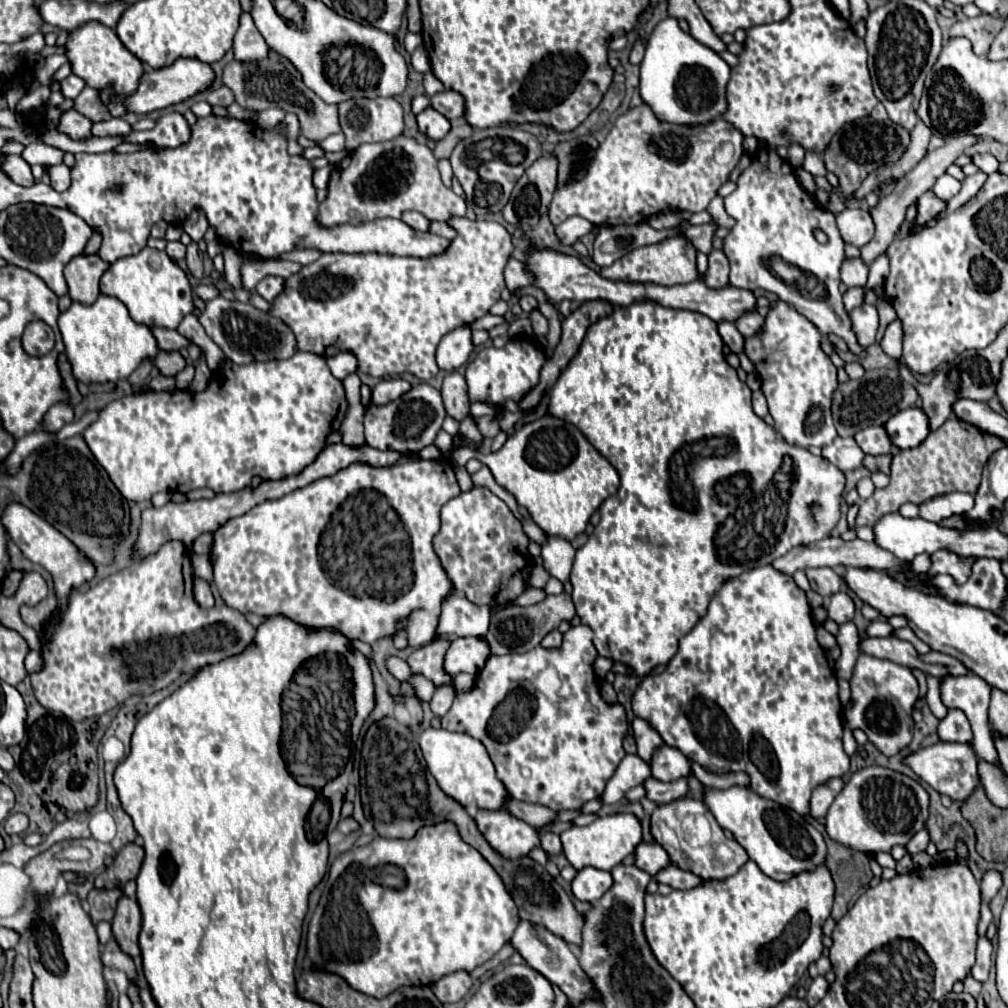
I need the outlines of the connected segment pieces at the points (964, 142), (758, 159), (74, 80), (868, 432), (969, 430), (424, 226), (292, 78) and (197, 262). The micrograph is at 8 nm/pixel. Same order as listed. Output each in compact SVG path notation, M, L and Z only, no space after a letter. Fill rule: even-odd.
M969 135L969 137L955 137L955 139L951 139L947 145L943 145L943 147L939 147L939 149L927 153L909 173L903 175L903 179L895 185L895 189L893 189L891 195L887 195L885 199L881 199L881 201L877 203L877 207L869 209L869 213L871 213L871 217L873 217L873 223L875 223L875 235L873 235L873 239L871 239L867 245L861 247L861 259L863 259L867 265L871 265L879 255L883 255L883 253L887 251L887 247L891 245L891 241L893 241L893 237L895 237L895 231L897 231L897 229L901 227L901 223L905 221L905 213L907 213L909 205L913 205L913 201L917 201L917 199L921 197L921 193L929 191L929 189L935 185L937 177L941 177L941 175L947 171L947 167L953 165L955 159L965 153L967 147L971 147L971 145L979 143L979 141L981 141L981 137L973 137L973 135Z
M771 147L757 151L753 163L741 173L737 189L725 197L725 209L737 221L723 243L723 251L731 263L729 283L741 289L765 289L775 293L779 299L789 301L789 305L805 315L823 335L839 335L853 355L865 359L867 349L857 345L853 325L849 325L849 313L845 311L843 297L839 293L839 267L845 253L843 239L835 225L835 215L819 209L815 199L803 191L791 165ZM817 229L829 237L825 245L815 239ZM775 257L799 267L805 273L805 287L781 281L773 271Z
M69 75L67 79L61 81L61 93L65 99L75 99L85 87L85 81L81 81L81 77L77 75Z
M867 427L861 429L855 435L857 445L863 449L863 453L877 453L877 455L887 455L893 451L893 445L889 443L889 437L883 427Z
M949 417L937 431L929 433L921 445L893 453L893 461L891 461L893 471L889 475L891 477L889 485L885 489L877 489L869 499L861 501L855 525L873 527L877 523L877 517L897 511L899 505L903 503L919 505L925 503L927 499L953 491L963 491L973 495L981 481L983 465L993 453L993 441L1001 441L1001 439L993 437L991 433L981 433L981 429L957 417Z
M415 211L403 213L401 221L405 221L409 227L413 227L413 229L417 229L417 231L429 231L429 225L431 225L431 221L429 221L425 215L415 213Z
M269 51L269 57L265 61L259 61L259 63L247 63L245 65L245 63L231 61L225 67L223 83L235 93L235 101L243 109L263 111L267 107L277 107L277 109L295 113L301 127L323 127L317 133L313 133L313 137L311 137L311 141L321 145L325 137L341 131L339 119L337 119L337 105L329 105L329 103L321 101L311 89L305 87L305 83L297 75L289 73L285 63L281 63L277 59L281 59L281 57L277 53Z
M191 241L187 245L187 267L189 267L193 277L197 277L197 279L203 277L203 255L201 255L195 241Z

